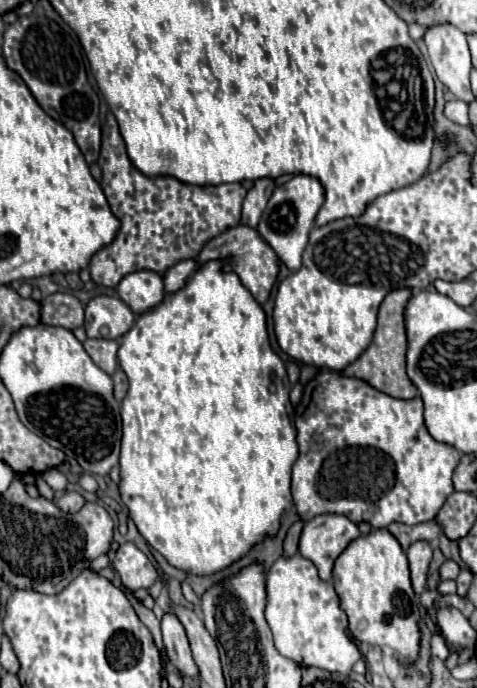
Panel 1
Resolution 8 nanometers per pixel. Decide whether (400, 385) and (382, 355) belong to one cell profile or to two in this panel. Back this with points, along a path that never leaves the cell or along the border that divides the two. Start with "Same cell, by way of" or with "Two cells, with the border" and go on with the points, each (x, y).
Same cell, by way of (396, 380), (388, 369)

